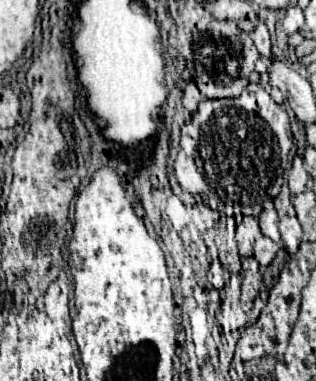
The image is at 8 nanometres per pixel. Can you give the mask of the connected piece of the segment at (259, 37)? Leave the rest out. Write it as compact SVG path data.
M260 22L260 24L254 28L254 32L252 32L250 36L252 36L252 40L254 40L254 44L256 44L260 56L270 58L270 56L272 56L272 52L270 52L270 34L268 34L266 24Z

